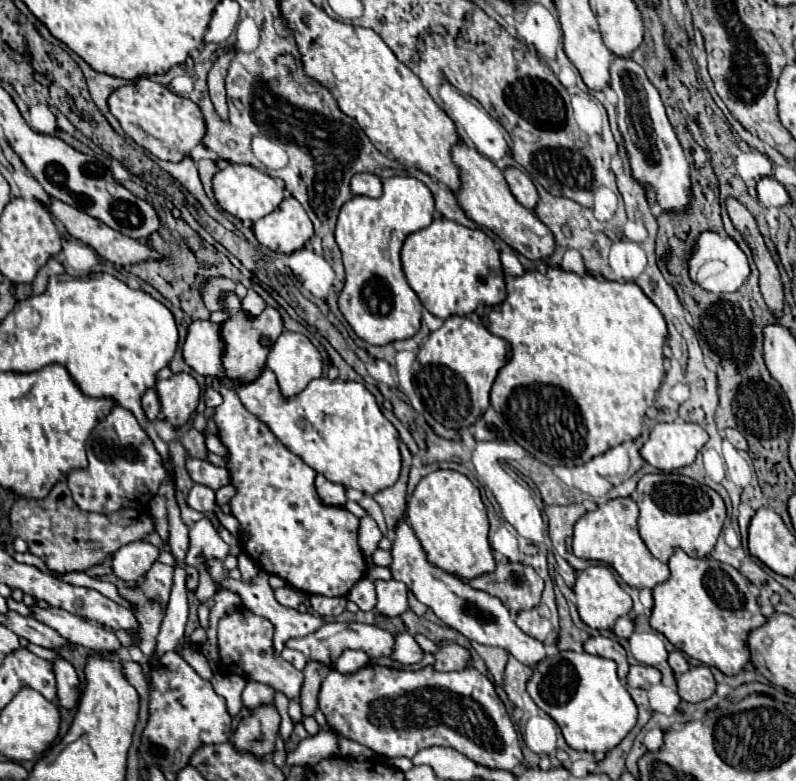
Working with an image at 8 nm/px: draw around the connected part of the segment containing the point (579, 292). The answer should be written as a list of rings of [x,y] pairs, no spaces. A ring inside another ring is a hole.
[[[548,267],[546,273],[526,271],[520,277],[506,275],[506,289],[508,289],[508,297],[500,305],[490,307],[482,319],[484,319],[486,329],[490,333],[506,339],[510,343],[510,349],[512,349],[512,359],[498,371],[498,377],[496,377],[494,387],[490,391],[490,405],[496,409],[500,419],[510,427],[512,439],[520,447],[524,447],[530,455],[534,455],[536,459],[546,463],[548,467],[556,467],[556,465],[568,465],[570,467],[570,465],[584,465],[592,457],[602,455],[604,451],[608,451],[610,447],[616,447],[624,441],[634,441],[636,437],[640,437],[646,409],[654,403],[656,393],[660,389],[660,383],[662,383],[662,377],[666,373],[664,371],[664,353],[662,353],[662,349],[668,343],[668,329],[666,329],[664,315],[644,295],[644,291],[632,281],[616,283],[616,281],[596,279],[592,275],[576,275],[572,271],[562,271],[560,267]]]

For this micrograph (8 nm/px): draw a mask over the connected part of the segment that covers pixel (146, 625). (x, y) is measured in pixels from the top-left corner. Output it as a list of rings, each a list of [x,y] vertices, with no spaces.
[[[156,561],[144,575],[138,589],[124,589],[120,593],[134,603],[134,615],[140,621],[140,651],[152,659],[156,653],[156,635],[166,615],[170,591],[172,591],[174,569]]]

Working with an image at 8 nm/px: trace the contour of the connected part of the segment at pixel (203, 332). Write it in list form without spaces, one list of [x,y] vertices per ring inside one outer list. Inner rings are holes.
[[[194,321],[188,329],[186,343],[182,347],[182,355],[186,363],[200,375],[220,377],[222,383],[230,385],[224,379],[222,371],[222,353],[224,341],[220,337],[220,325],[212,321]]]

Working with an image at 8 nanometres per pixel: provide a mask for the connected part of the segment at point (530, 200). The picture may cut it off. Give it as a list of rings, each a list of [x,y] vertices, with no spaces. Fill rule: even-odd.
[[[506,167],[502,171],[502,175],[504,175],[504,179],[506,179],[506,183],[508,183],[510,191],[512,191],[512,195],[516,197],[516,201],[520,205],[524,205],[528,209],[536,207],[536,203],[538,203],[540,197],[538,197],[536,187],[534,187],[534,183],[530,181],[528,175],[524,175],[522,171],[518,171],[516,167]]]

